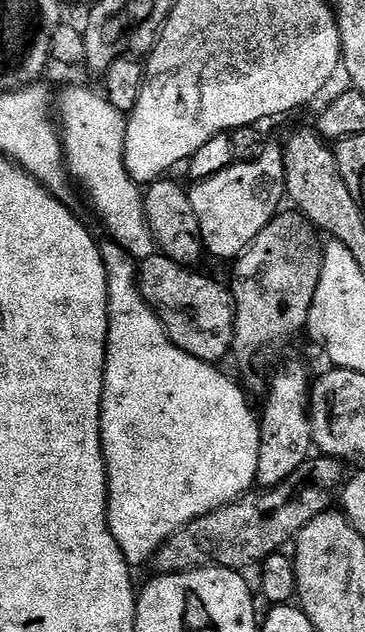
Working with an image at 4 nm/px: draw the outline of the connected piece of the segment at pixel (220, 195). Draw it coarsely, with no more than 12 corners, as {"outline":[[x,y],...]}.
{"outline":[[280,150],[191,187],[209,255],[235,260],[281,213]]}

